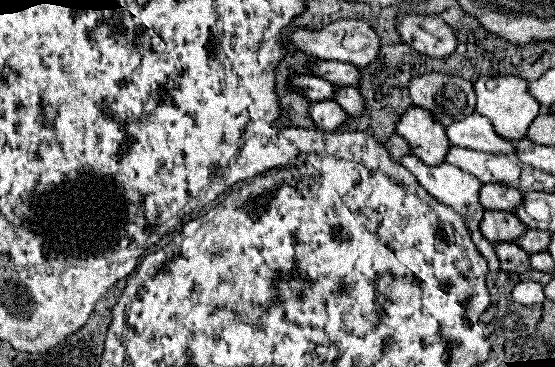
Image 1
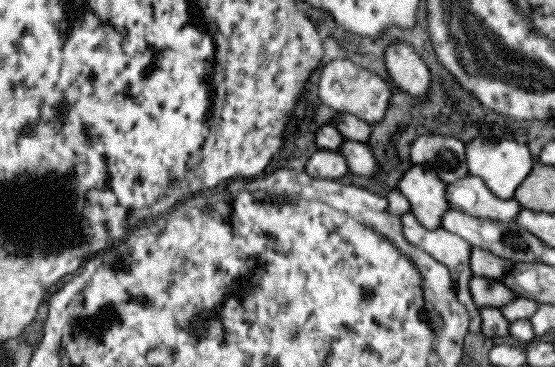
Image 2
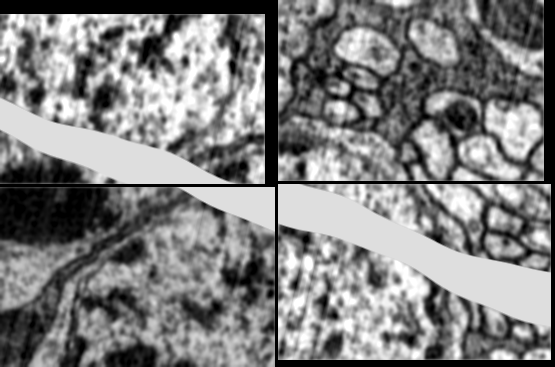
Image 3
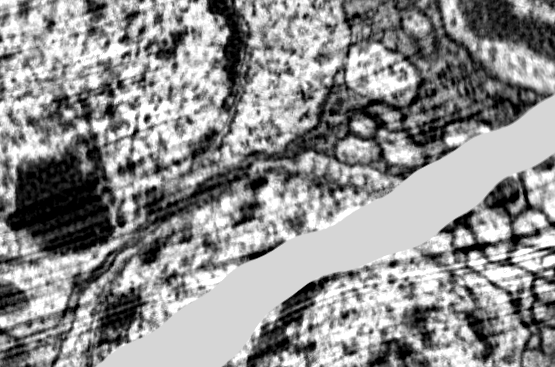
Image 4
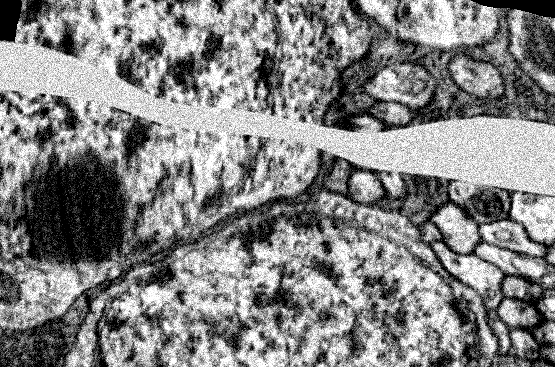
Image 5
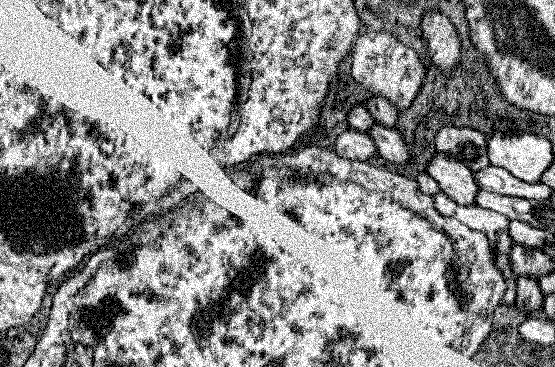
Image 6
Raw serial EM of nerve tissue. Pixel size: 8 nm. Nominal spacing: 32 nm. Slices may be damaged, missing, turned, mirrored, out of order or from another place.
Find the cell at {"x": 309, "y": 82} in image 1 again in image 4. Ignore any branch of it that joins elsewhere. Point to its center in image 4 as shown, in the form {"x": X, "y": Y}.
{"x": 362, "y": 125}

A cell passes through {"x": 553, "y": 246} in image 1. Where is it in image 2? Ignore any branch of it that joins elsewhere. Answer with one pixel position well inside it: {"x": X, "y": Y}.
{"x": 548, "y": 318}

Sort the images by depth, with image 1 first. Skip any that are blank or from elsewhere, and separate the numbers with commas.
1, 5, 3, 2, 6, 4

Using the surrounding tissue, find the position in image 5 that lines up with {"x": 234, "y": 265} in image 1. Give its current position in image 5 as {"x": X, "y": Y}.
{"x": 219, "y": 285}

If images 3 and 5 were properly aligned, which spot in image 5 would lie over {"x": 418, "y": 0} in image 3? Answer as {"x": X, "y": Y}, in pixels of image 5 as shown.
{"x": 459, "y": 36}

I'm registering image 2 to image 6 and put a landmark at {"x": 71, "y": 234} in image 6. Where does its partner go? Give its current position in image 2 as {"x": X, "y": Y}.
{"x": 70, "y": 237}

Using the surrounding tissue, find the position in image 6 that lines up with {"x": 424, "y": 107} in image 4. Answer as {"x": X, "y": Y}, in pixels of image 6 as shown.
{"x": 424, "y": 111}

